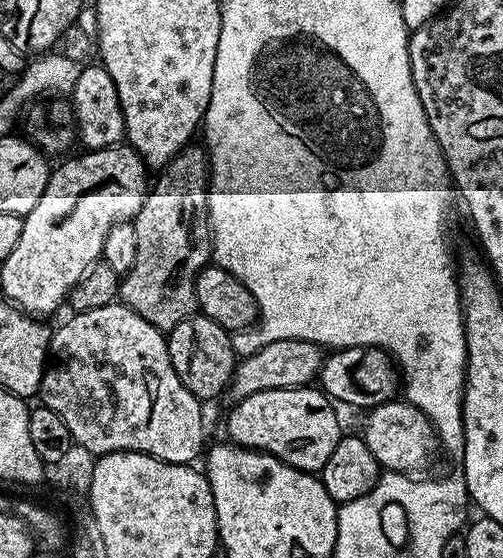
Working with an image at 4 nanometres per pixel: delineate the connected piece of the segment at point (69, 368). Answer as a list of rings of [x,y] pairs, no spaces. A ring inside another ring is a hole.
[[[123,302],[98,306],[98,310],[77,312],[69,317],[57,332],[55,329],[51,333],[50,359],[44,369],[38,400],[66,422],[73,441],[91,454],[145,452],[171,464],[199,461],[206,448],[204,412],[200,409],[203,407],[182,386],[182,378],[178,378],[170,362],[165,333],[150,326],[146,318],[134,314]]]

